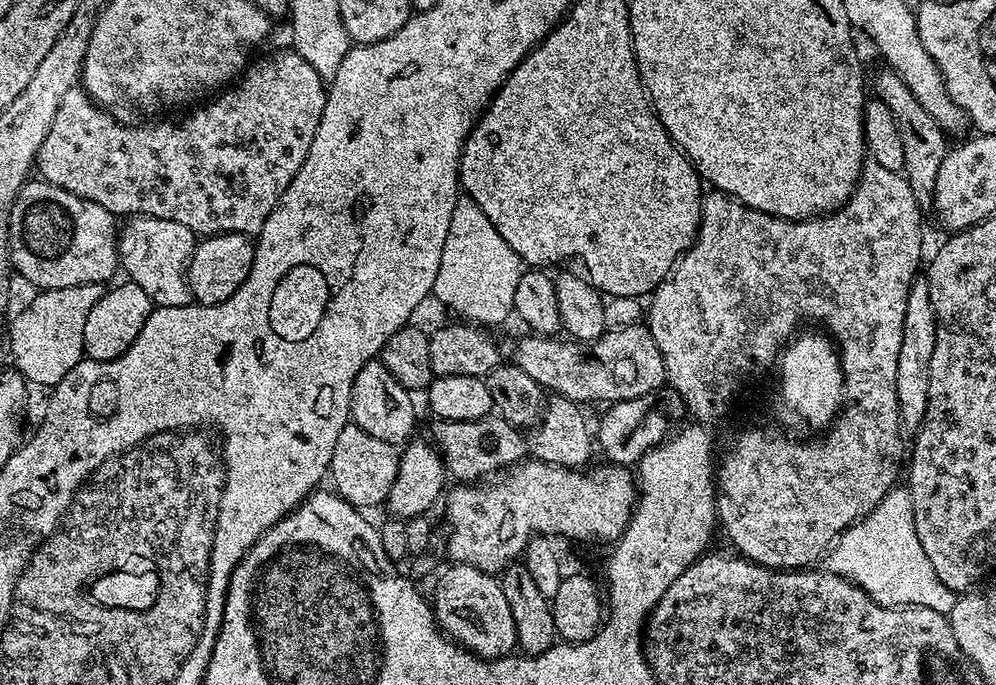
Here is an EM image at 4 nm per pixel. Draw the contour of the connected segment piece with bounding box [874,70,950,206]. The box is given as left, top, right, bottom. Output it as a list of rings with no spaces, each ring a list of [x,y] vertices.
[[[885,70],[876,80],[875,99],[881,100],[890,114],[894,114],[894,122],[898,122],[898,134],[902,138],[902,150],[906,153],[906,162],[902,175],[910,182],[910,190],[914,190],[914,198],[922,206],[932,203],[934,182],[938,178],[938,166],[942,166],[942,158],[950,151],[950,144],[944,141],[945,129],[918,102],[918,98],[910,90],[910,86],[893,70]]]

